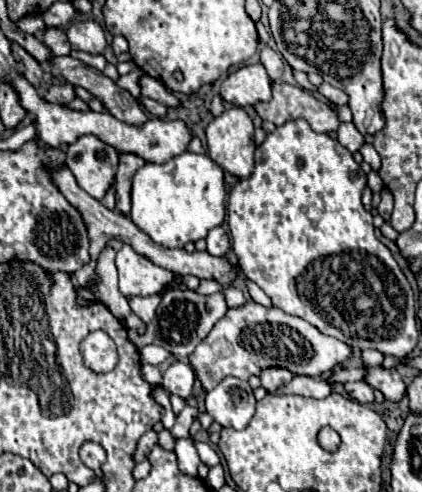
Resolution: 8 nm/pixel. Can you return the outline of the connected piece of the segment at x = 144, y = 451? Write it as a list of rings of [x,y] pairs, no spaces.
[[[143,434],[137,442],[137,448],[135,448],[135,454],[133,454],[133,460],[135,464],[143,462],[147,458],[147,454],[151,452],[151,446],[157,444],[157,434]]]

